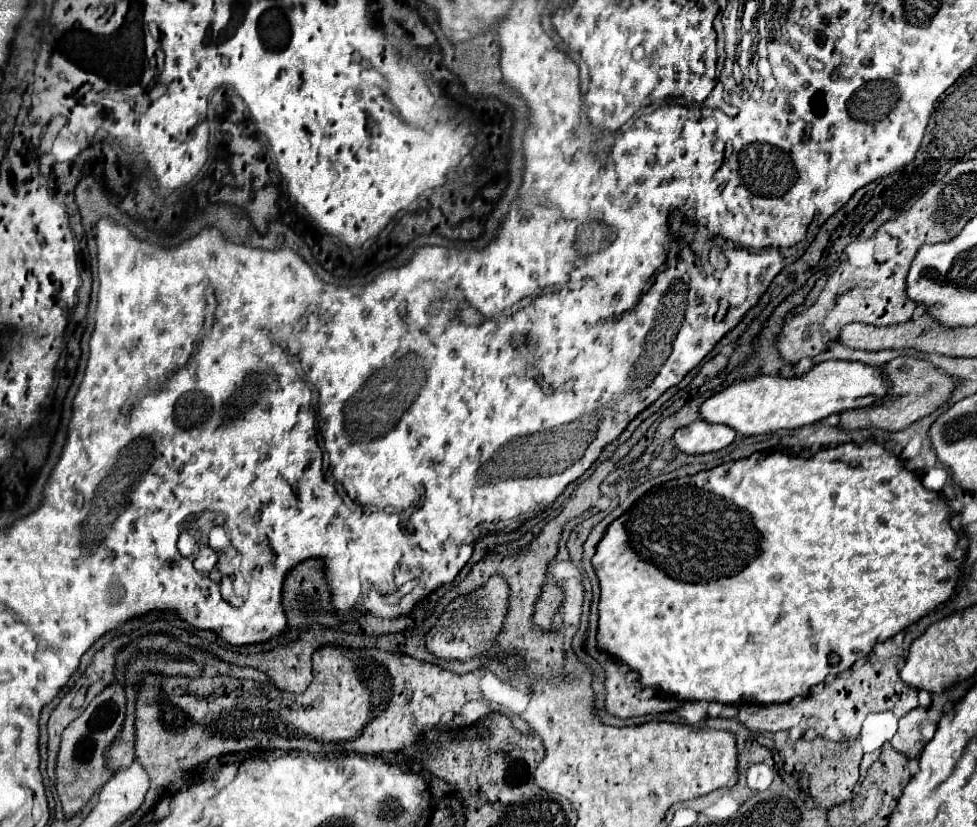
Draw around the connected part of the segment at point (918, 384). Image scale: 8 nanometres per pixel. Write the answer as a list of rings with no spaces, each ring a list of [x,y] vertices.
[[[909,356],[895,358],[895,360],[887,362],[885,366],[881,366],[881,376],[885,376],[885,380],[889,380],[889,392],[867,408],[841,412],[839,414],[841,430],[859,430],[859,428],[881,428],[887,432],[905,430],[913,422],[935,412],[949,398],[949,394],[955,388],[953,378],[947,378],[943,372],[933,368],[929,362],[915,360]]]

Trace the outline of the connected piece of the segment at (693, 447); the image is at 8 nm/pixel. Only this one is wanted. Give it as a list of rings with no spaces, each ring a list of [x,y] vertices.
[[[703,420],[691,422],[689,426],[679,428],[673,434],[675,448],[685,454],[707,454],[717,452],[733,442],[735,434],[729,426],[717,426],[717,424],[705,424]]]

